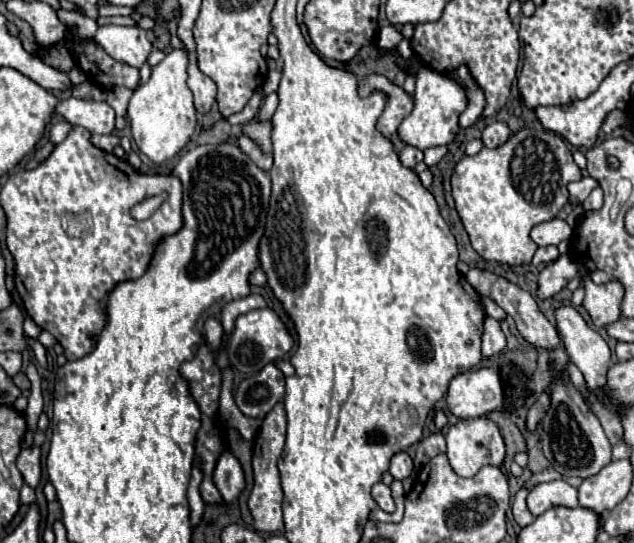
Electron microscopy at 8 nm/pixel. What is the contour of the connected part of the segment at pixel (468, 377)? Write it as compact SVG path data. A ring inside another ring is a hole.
M495 367L469 369L451 379L447 391L449 411L461 419L475 419L503 405L503 383Z

